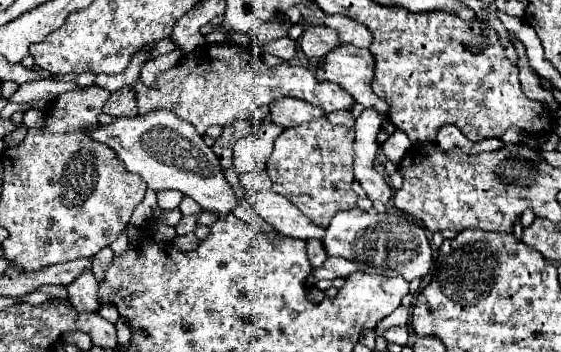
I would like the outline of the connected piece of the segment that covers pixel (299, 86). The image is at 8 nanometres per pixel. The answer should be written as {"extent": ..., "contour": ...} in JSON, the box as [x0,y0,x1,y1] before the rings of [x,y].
{"extent":[134,44,354,136],"contour":[[[204,44],[198,50],[188,52],[168,72],[158,76],[156,88],[144,88],[140,82],[134,86],[138,94],[138,116],[146,116],[154,110],[170,110],[178,118],[190,122],[200,136],[212,124],[226,126],[234,120],[250,118],[254,110],[264,104],[272,104],[282,98],[300,98],[326,112],[350,110],[354,98],[338,84],[320,82],[304,66],[266,66],[250,46],[238,44]]]}

